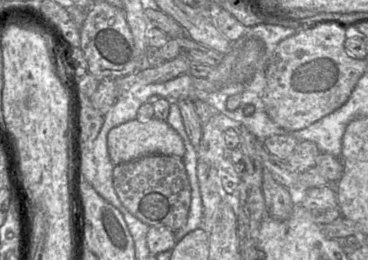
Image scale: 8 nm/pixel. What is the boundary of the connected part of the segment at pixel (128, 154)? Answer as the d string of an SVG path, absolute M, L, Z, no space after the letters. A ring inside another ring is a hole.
M155 118L146 122L134 119L112 128L107 136L107 146L114 166L146 155L159 154L182 158L185 154L185 146L179 134L166 121Z

